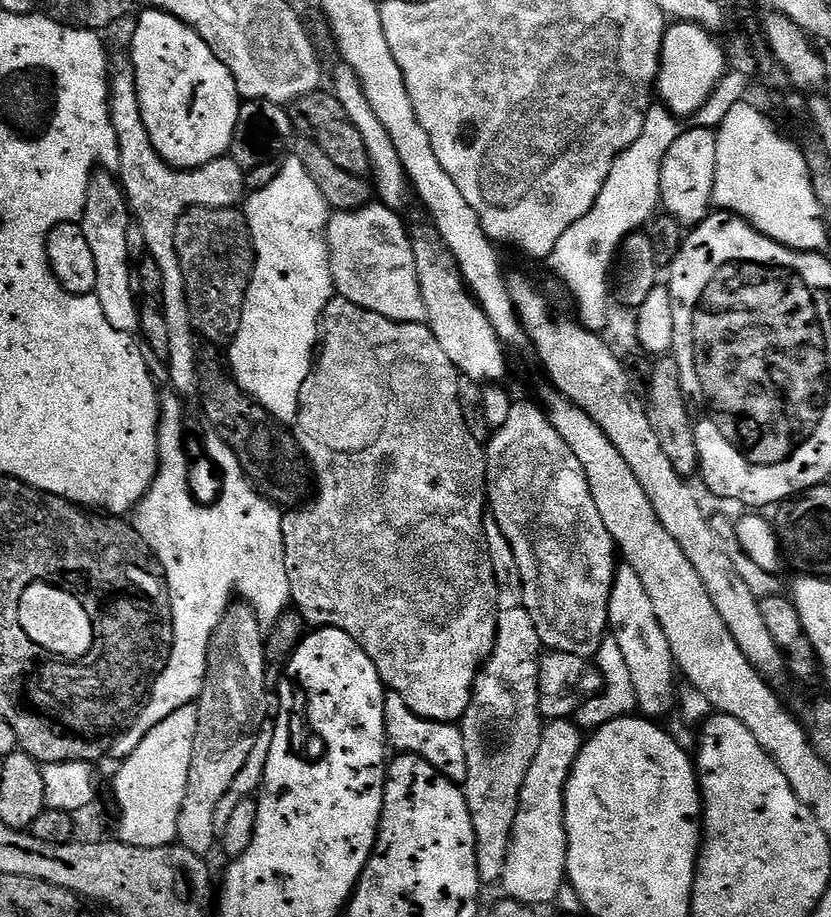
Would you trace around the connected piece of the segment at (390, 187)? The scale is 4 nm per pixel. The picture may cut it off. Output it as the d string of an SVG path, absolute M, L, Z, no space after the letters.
M347 66L340 69L332 76L331 91L342 102L342 110L346 110L350 122L354 122L358 134L362 134L362 142L366 142L366 150L370 158L370 183L378 197L379 203L387 208L400 210L400 207L410 198L410 183L406 170L402 166L402 158L398 158L398 150L394 150L394 142L390 142L390 134L382 126L381 120L374 114L366 90L362 90L362 82L356 77L356 71Z

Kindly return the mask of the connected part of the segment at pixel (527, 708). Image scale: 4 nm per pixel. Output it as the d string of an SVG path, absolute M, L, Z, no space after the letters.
M485 519L484 537L488 539L490 558L496 571L496 585L500 587L500 617L496 631L496 645L492 655L476 675L476 684L472 687L472 701L463 720L459 721L458 727L466 742L466 782L462 785L462 791L474 826L476 865L480 882L481 885L488 886L488 884L499 885L503 881L506 854L510 850L512 841L512 827L514 818L518 814L522 782L526 782L530 762L534 762L534 754L538 754L538 742L542 742L546 721L540 714L540 695L538 694L542 645L532 615L524 606L518 558L514 558L514 550L506 534L502 534L496 520Z

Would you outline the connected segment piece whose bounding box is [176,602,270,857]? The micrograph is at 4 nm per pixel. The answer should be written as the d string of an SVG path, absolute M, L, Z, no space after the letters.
M240 602L231 609L229 615L224 617L212 638L212 647L208 654L208 675L198 701L200 725L192 751L190 778L176 827L179 843L202 857L207 857L208 851L214 846L216 848L218 844L218 817L216 815L218 802L222 802L226 790L230 790L230 782L234 782L234 778L238 778L238 770L242 770L246 758L250 758L250 750L254 750L254 742L258 738L262 726L269 719L268 698L270 698L270 692L266 688L266 670L264 669L265 637L262 626L256 620L252 608Z

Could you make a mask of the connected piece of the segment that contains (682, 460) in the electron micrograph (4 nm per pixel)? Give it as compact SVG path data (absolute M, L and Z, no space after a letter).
M664 356L656 361L658 362L655 364L648 382L648 394L646 392L644 396L647 418L654 429L654 434L662 444L662 450L670 458L676 471L682 477L693 477L699 469L699 456L690 404L681 385L681 371L678 370L677 360L674 356Z

